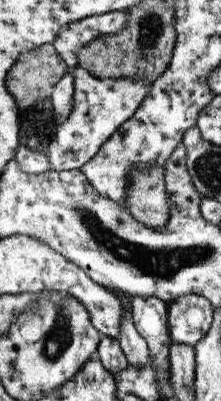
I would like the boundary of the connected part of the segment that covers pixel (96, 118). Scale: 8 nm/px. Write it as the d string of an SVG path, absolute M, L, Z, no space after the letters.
M79 65L70 69L74 75L74 106L69 117L58 124L46 152L50 169L58 172L80 169L92 160L100 146L111 139L120 125L135 115L152 88L151 81L144 81L140 77L101 79Z

